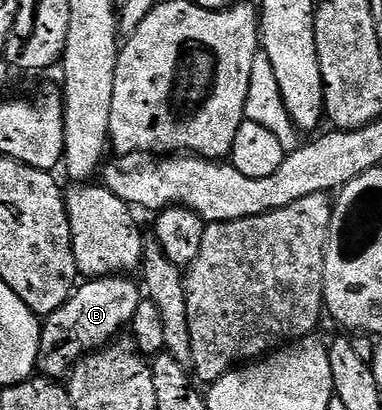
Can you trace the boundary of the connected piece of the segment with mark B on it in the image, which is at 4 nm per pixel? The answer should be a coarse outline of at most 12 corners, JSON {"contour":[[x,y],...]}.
{"contour":[[81,282],[40,328],[41,376],[60,381],[138,313],[142,287]]}

